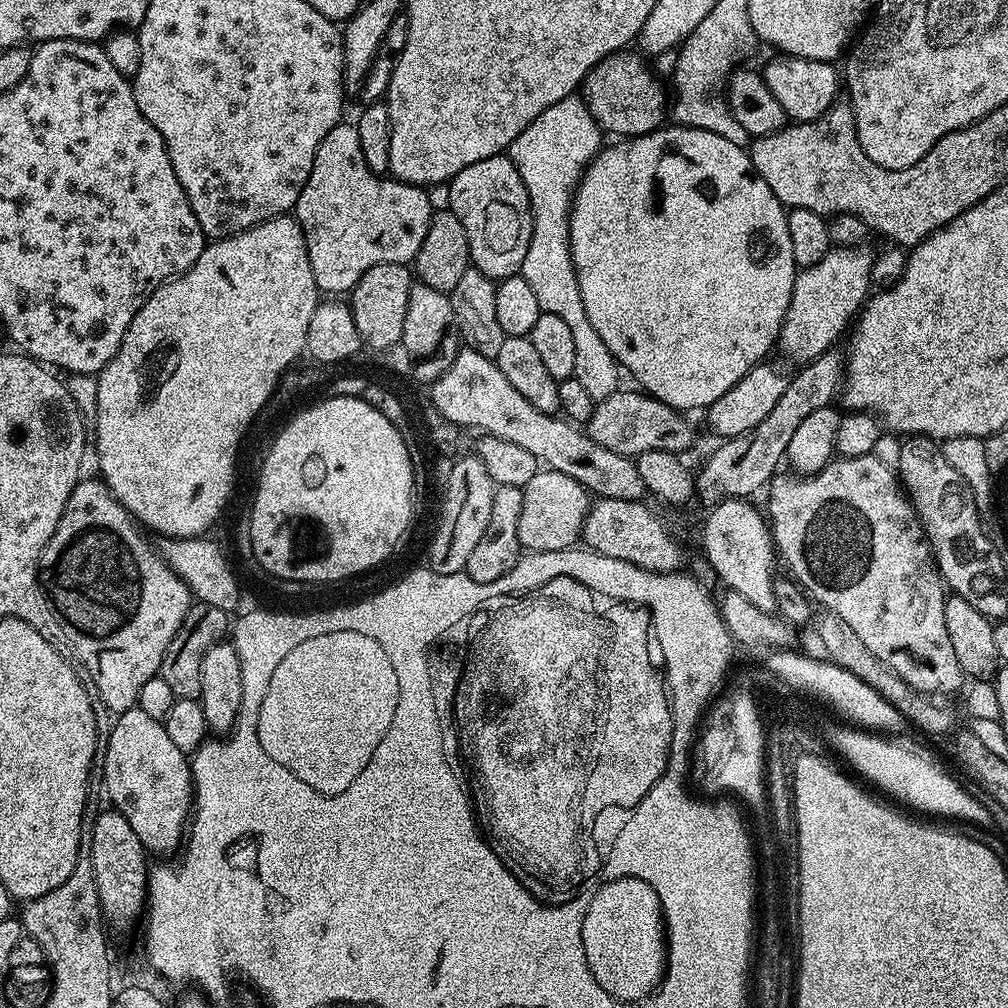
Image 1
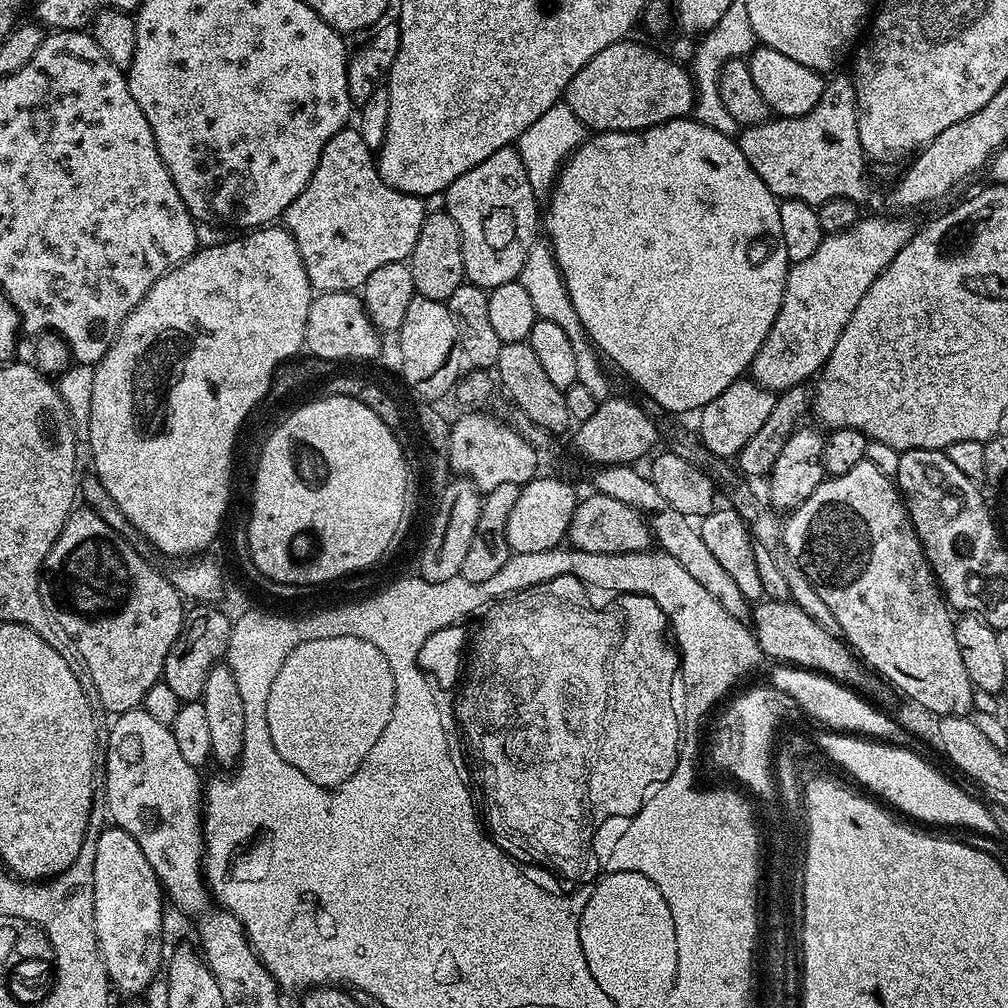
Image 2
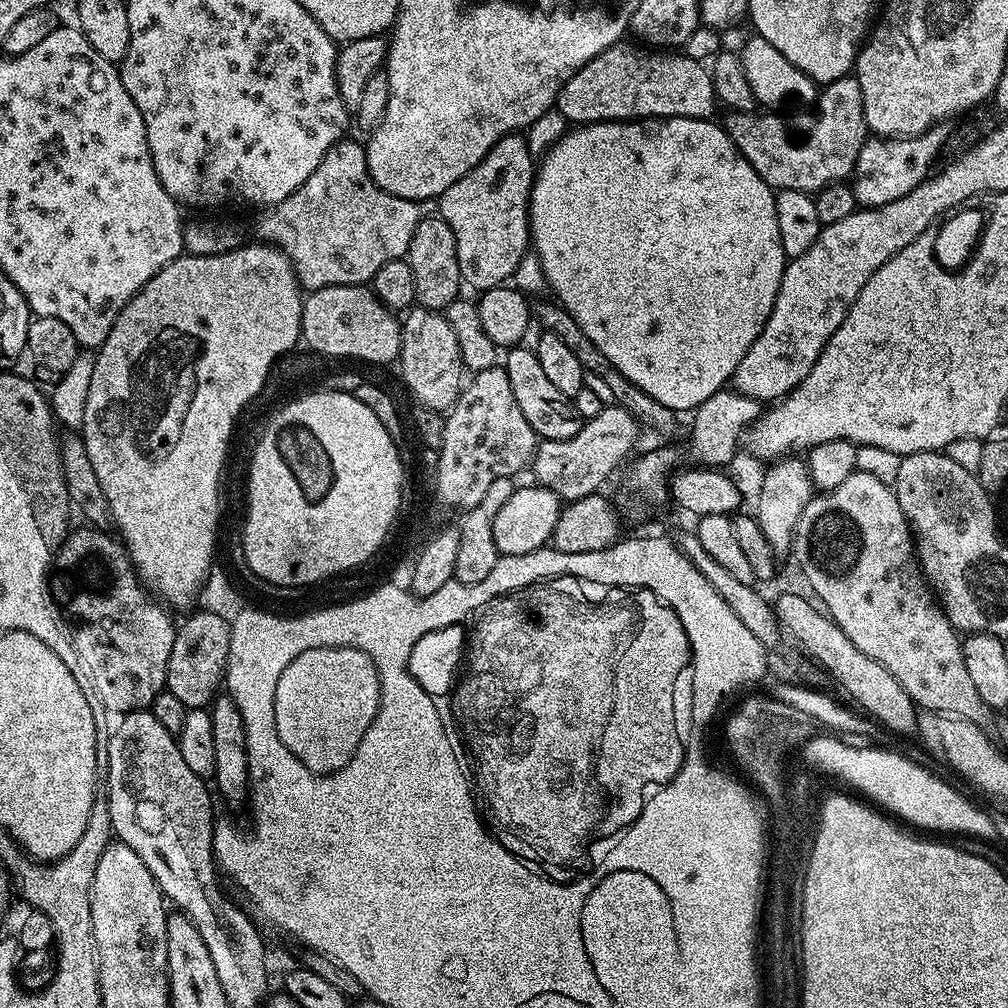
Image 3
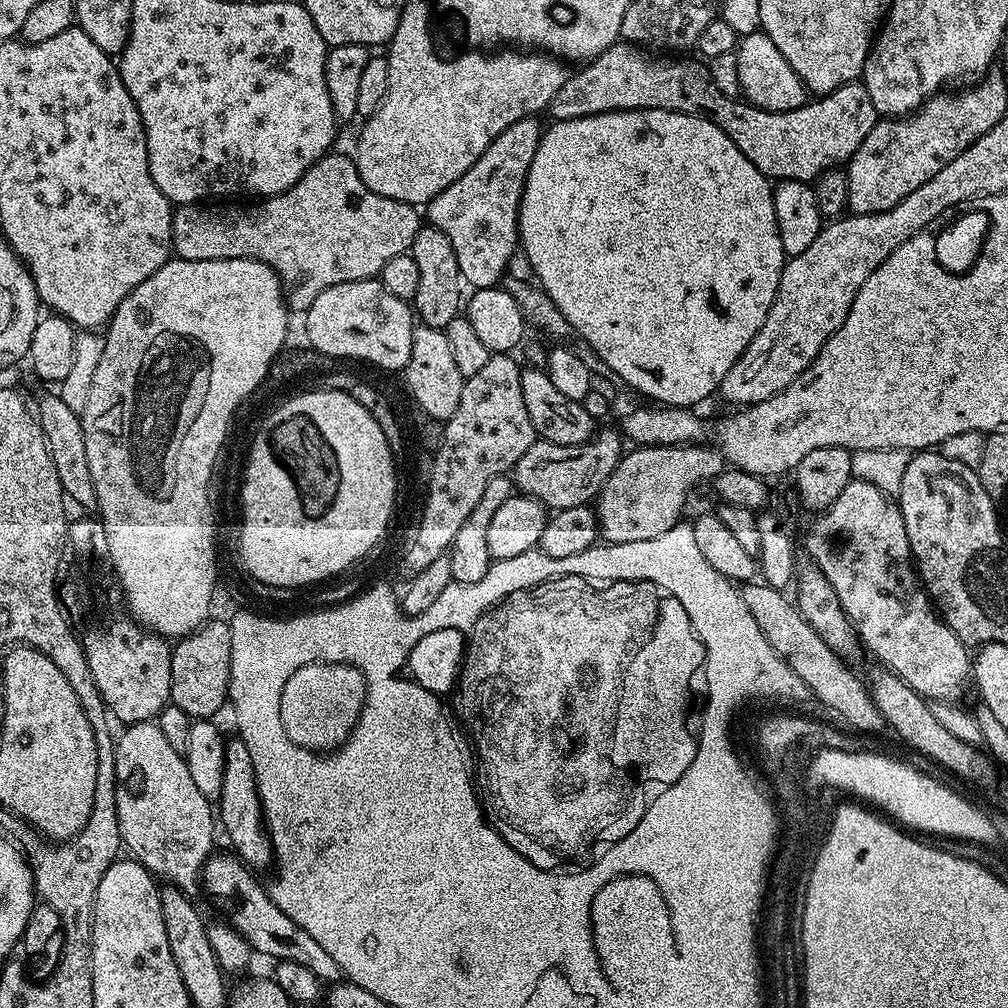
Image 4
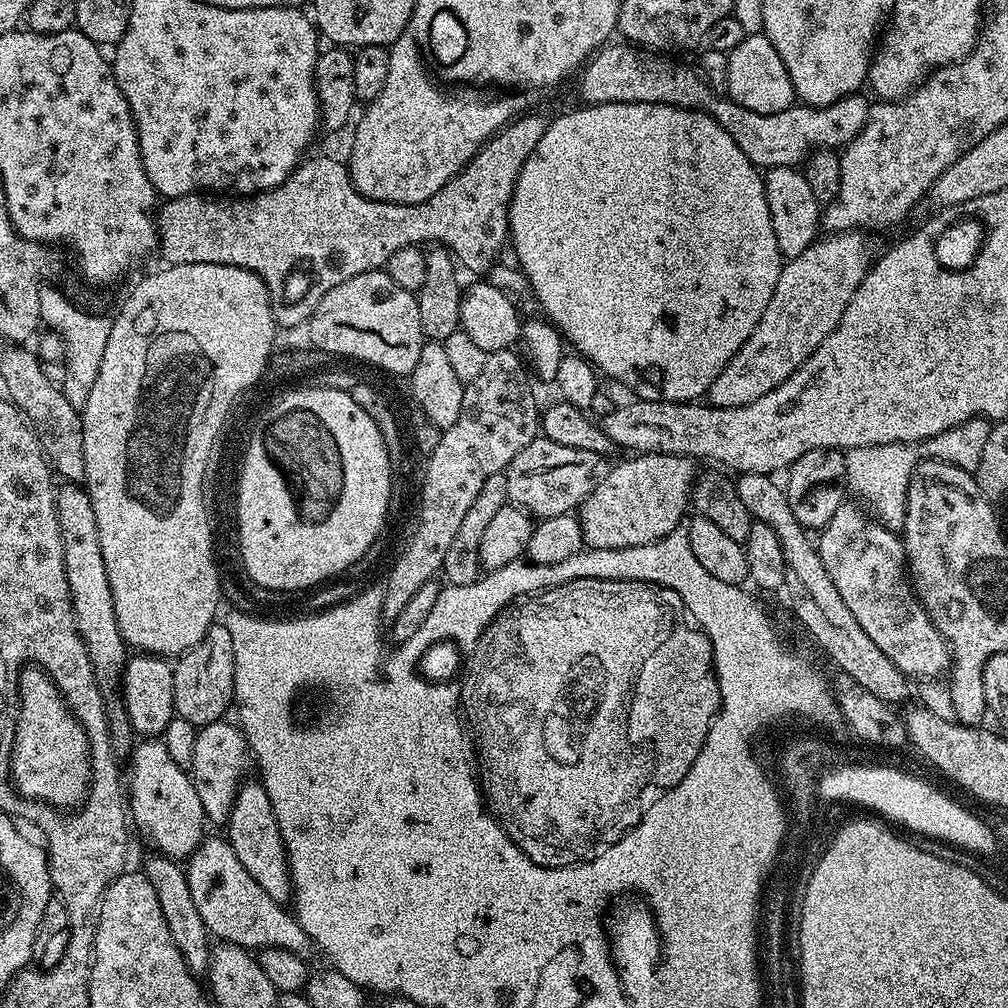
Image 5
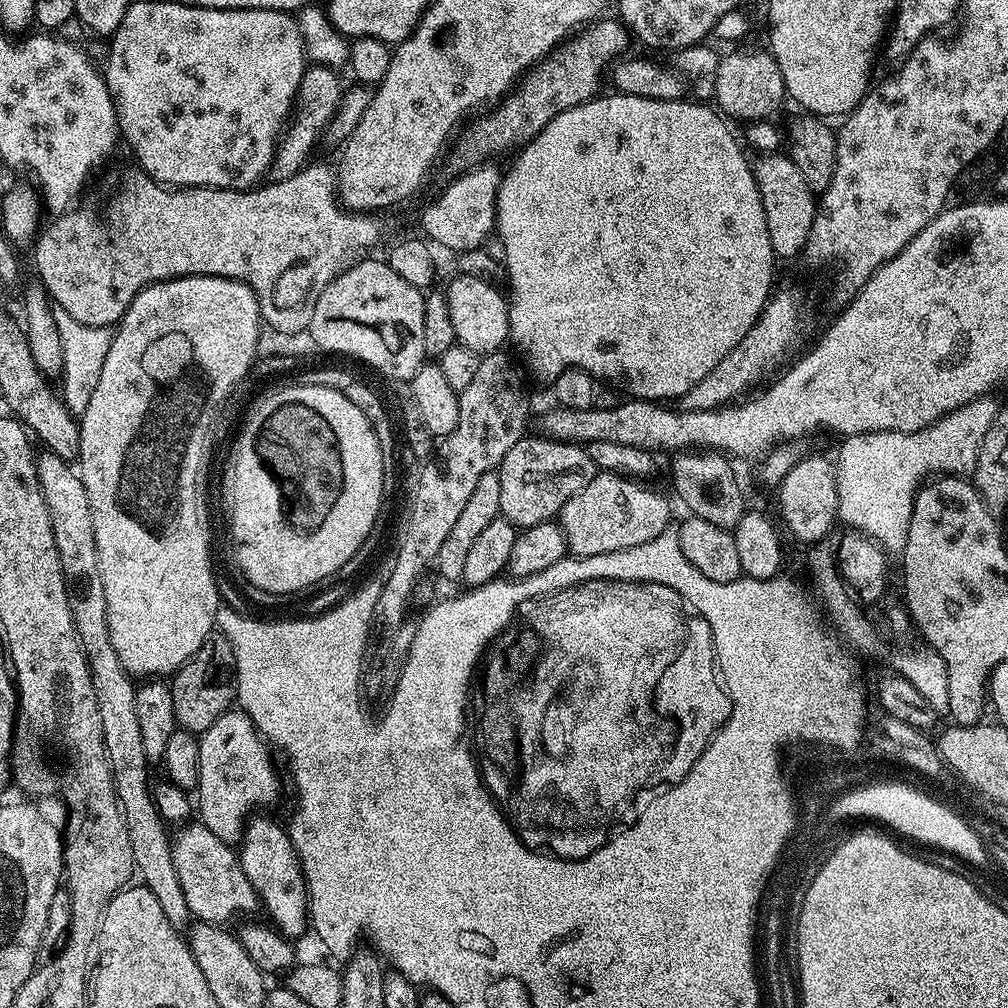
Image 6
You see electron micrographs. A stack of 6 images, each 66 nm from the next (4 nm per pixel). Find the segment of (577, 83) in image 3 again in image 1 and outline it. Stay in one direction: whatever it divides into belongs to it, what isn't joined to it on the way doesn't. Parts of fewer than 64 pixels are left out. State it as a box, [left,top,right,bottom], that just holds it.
[582,50,670,138]

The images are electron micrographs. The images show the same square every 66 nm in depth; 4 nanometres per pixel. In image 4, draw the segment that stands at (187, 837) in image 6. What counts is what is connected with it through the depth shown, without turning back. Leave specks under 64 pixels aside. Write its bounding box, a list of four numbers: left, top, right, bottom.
[202,851,345,982]

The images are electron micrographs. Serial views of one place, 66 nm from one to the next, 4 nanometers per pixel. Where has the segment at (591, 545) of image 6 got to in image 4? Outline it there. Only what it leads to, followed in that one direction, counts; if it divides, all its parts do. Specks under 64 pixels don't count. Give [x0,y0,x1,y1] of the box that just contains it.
[594,442,726,544]

